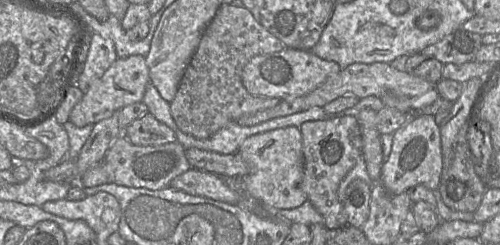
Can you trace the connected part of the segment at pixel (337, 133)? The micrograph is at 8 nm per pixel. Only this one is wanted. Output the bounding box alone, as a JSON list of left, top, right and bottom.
[301,115,362,229]

